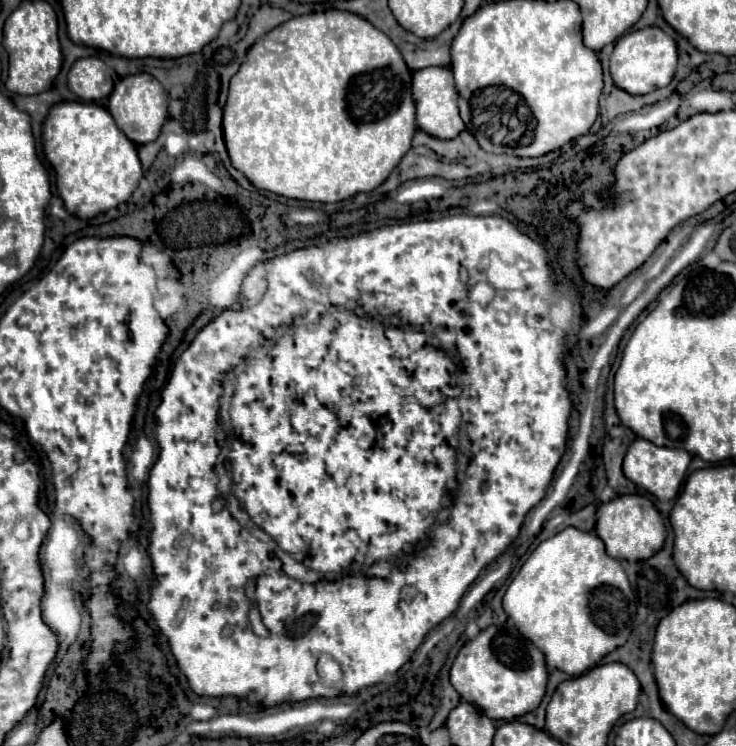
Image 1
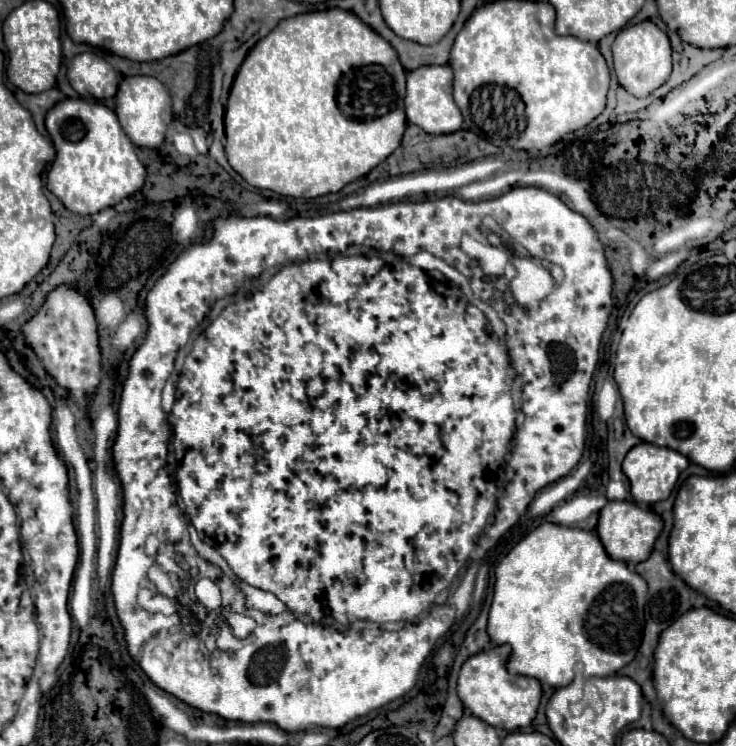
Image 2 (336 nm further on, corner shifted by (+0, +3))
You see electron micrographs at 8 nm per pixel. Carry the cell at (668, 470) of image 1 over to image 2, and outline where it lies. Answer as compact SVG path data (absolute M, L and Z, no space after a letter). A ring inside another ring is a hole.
M640 442L626 454L622 464L622 472L630 480L630 492L634 496L634 502L640 504L640 506L648 506L648 504L654 504L654 502L662 502L670 496L670 492L676 486L680 472L686 466L688 466L688 458L682 456L680 452Z

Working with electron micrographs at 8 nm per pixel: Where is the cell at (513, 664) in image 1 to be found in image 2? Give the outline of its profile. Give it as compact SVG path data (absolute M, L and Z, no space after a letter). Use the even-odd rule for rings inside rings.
M494 646L490 650L482 650L474 656L470 656L458 676L458 696L462 704L480 720L488 722L494 728L502 730L518 730L530 726L530 722L536 718L538 704L540 704L540 682L534 678L522 678L512 676L506 670L506 660L510 656L510 646ZM514 678L520 678L520 682L514 682Z

